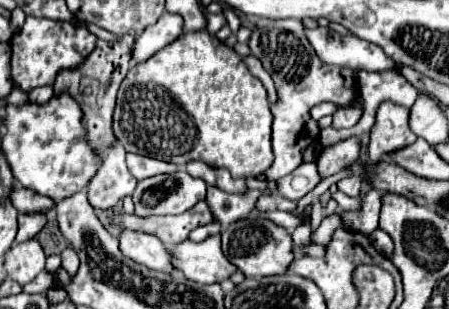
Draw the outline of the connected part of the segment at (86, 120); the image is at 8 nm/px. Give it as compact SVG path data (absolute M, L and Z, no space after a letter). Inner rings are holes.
M128 33L112 43L98 41L94 53L90 53L82 67L72 69L70 73L60 73L58 81L54 83L54 97L68 93L80 105L82 125L86 127L86 141L96 155L106 155L118 145L118 139L112 133L112 113L116 105L116 91L130 69L130 45L134 43L132 37L134 33Z

